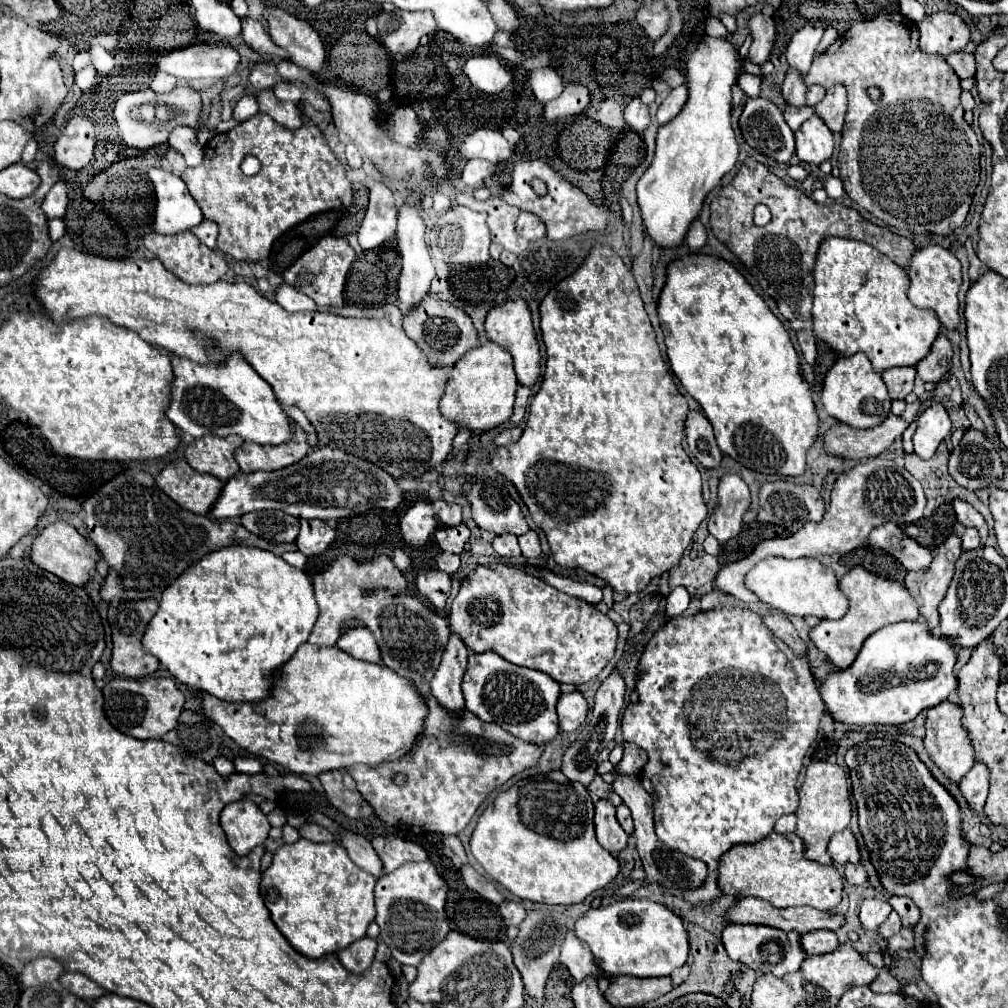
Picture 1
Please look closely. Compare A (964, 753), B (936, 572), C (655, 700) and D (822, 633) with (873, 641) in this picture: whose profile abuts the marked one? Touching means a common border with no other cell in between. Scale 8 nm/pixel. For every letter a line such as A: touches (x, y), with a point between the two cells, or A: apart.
A: touches (936, 704)
B: touches (926, 623)
C: touches (822, 700)
D: touches (871, 635)

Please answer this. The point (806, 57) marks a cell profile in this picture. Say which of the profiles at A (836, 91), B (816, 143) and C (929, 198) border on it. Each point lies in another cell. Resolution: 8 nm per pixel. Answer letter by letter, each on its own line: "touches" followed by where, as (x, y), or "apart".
A: apart
B: apart
C: touches (810, 66)

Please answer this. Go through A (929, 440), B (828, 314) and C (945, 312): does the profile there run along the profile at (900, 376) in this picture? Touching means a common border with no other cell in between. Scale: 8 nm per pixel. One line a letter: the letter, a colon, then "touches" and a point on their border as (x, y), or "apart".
A: apart
B: touches (898, 366)
C: apart

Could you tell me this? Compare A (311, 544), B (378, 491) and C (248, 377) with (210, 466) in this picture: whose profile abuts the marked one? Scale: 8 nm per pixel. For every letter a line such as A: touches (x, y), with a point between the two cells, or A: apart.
A: apart
B: touches (231, 477)
C: touches (221, 437)

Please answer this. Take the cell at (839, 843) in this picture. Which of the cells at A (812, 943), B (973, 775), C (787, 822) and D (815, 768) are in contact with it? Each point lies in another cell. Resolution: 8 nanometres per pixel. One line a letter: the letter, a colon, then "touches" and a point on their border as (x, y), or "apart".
A: apart
B: apart
C: apart
D: touches (827, 845)

